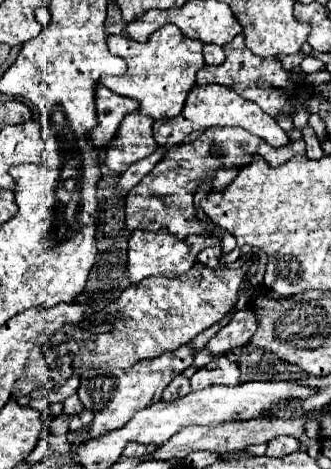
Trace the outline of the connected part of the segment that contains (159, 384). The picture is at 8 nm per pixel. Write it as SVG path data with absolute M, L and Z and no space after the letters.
M191 343L181 345L179 349L171 351L171 353L163 353L159 357L147 359L147 361L139 361L137 365L133 365L127 371L115 371L115 375L95 375L95 377L81 377L81 385L79 385L79 399L83 403L83 407L93 409L95 419L93 419L93 429L87 433L77 433L77 441L75 445L83 443L89 437L97 437L103 435L111 429L117 429L121 425L125 425L137 411L141 411L143 407L151 407L153 403L161 401L163 389L171 383L171 379L175 375L181 375L187 367L193 365L195 359L195 349Z

